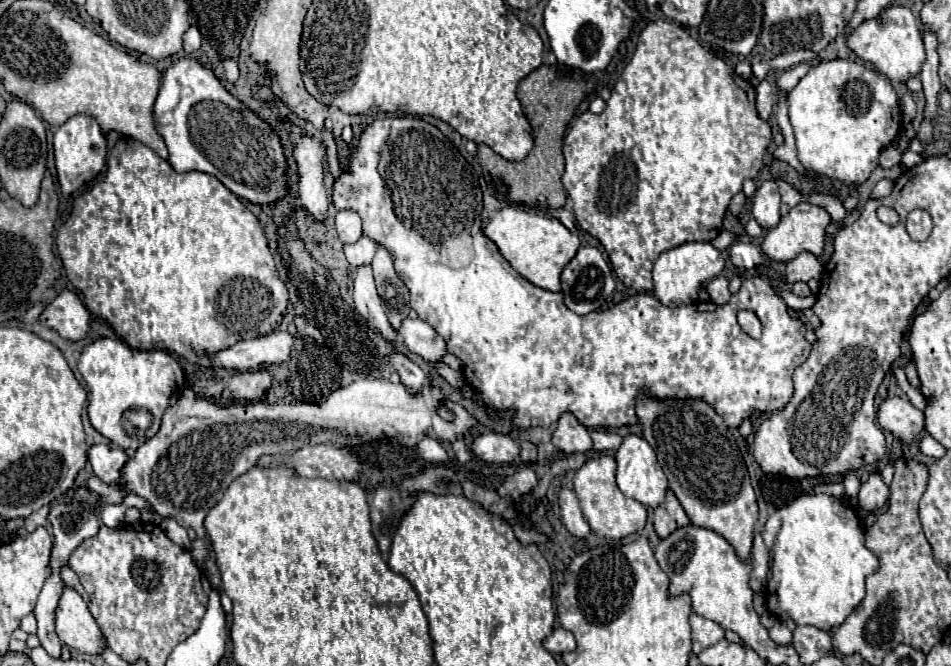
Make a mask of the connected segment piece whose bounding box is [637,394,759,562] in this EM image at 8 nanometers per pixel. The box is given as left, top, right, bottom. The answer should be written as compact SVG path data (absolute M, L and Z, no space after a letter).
M643 394L637 400L637 416L691 524L717 532L733 546L741 562L749 560L759 508L743 456L721 416L703 400L655 400Z

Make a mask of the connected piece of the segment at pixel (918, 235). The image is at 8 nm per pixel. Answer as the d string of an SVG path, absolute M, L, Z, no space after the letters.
M913 210L913 212L909 212L905 226L913 240L925 240L933 228L933 222L925 210Z

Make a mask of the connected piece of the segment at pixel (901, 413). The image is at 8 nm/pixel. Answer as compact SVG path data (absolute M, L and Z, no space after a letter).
M899 396L887 398L879 406L877 420L881 428L889 430L895 438L903 440L905 444L911 444L913 440L917 440L925 428L923 410L915 408L909 400L903 400Z

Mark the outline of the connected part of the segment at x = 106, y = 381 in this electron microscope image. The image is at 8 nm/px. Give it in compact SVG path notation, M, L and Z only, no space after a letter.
M95 338L89 342L77 364L89 388L89 420L93 428L115 446L131 452L157 434L163 412L185 386L183 368L165 350L135 350L117 338Z

